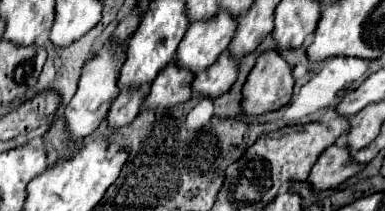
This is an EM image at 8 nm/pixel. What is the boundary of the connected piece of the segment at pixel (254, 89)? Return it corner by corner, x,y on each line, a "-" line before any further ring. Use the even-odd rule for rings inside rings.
271,49
265,51
255,67
251,69
245,85
243,85
243,113
245,115
263,115
269,111
277,111
289,103
293,91
291,67
283,61
283,57

